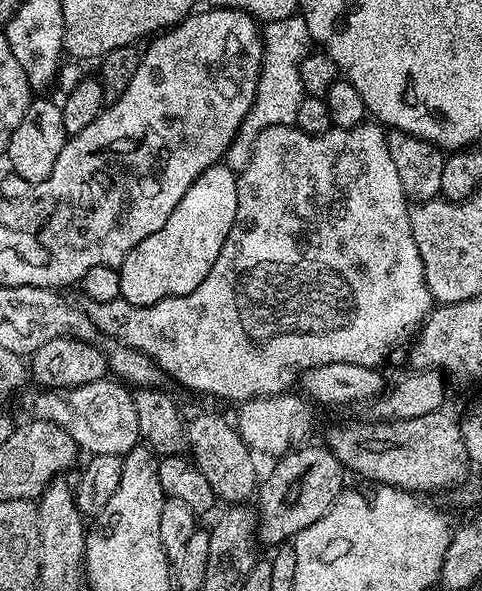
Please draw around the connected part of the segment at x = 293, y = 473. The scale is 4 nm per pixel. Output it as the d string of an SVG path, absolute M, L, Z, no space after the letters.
M302 445L280 456L277 463L269 471L269 476L262 478L259 490L255 495L255 510L257 512L257 538L262 544L266 543L270 549L284 544L292 537L296 537L300 531L307 529L307 525L313 525L331 507L334 501L341 495L346 486L347 472L337 458L330 453L328 446L309 447Z

